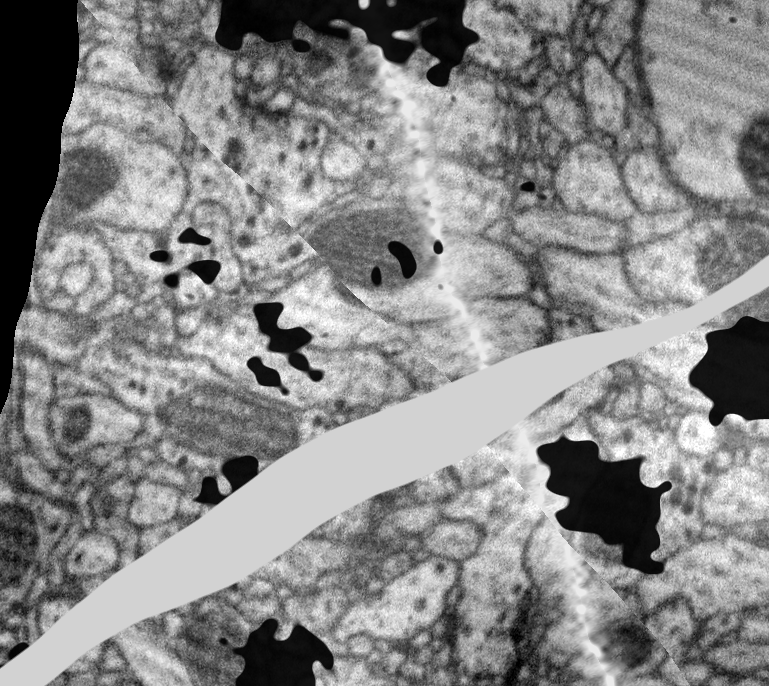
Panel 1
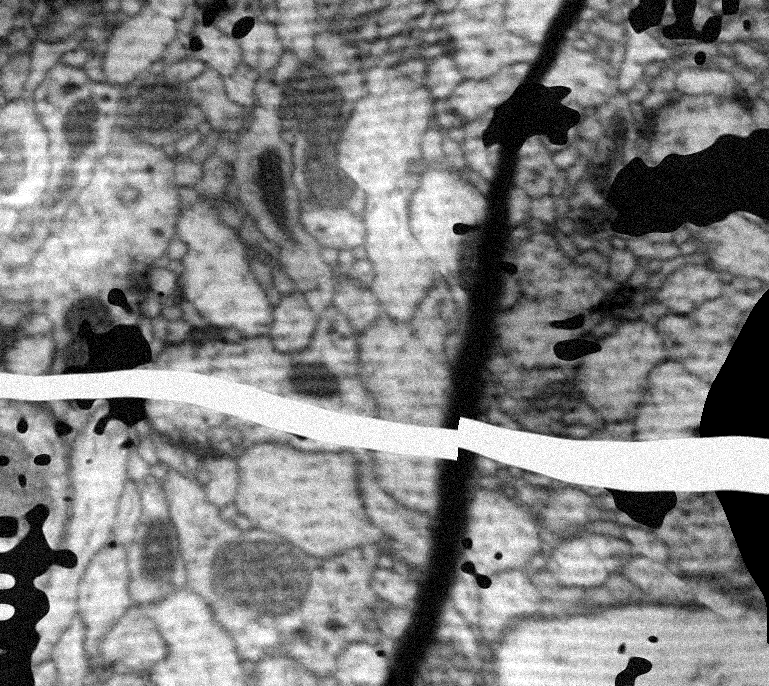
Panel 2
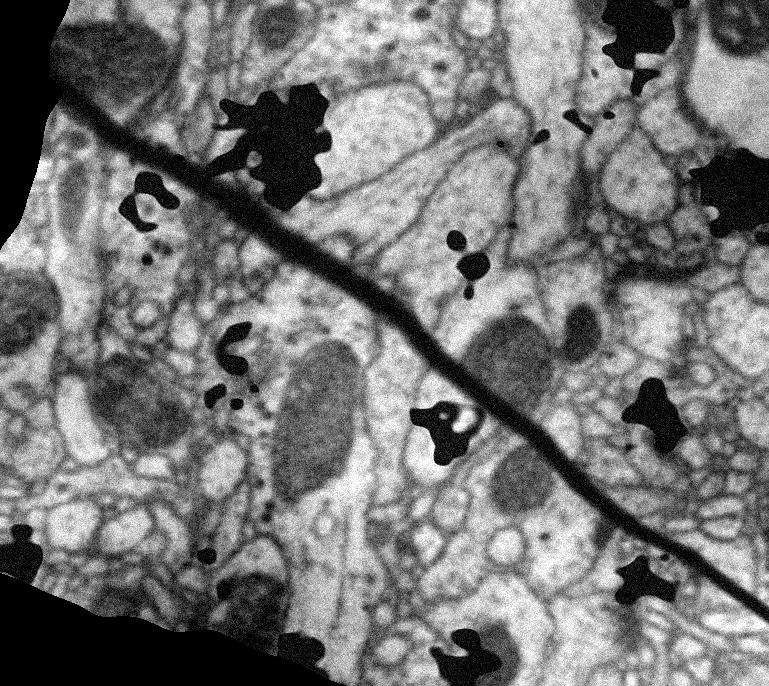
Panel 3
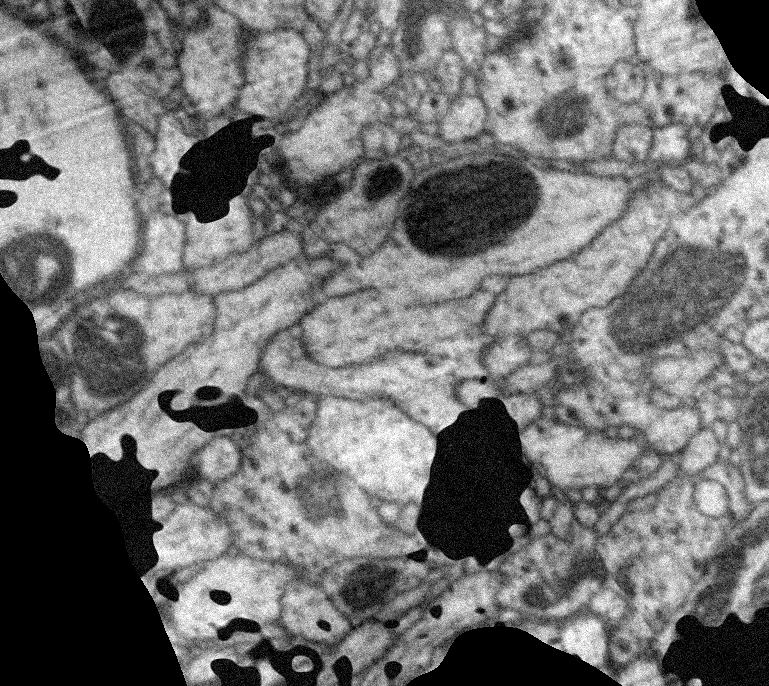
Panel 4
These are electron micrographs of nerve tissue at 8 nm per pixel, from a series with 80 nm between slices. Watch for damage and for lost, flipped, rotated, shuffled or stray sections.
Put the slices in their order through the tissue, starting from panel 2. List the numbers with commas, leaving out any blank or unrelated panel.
2, 1, 4, 3

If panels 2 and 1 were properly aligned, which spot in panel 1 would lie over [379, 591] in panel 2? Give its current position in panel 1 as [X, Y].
[631, 411]

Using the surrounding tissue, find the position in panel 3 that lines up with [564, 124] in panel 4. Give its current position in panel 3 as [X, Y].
[519, 469]

